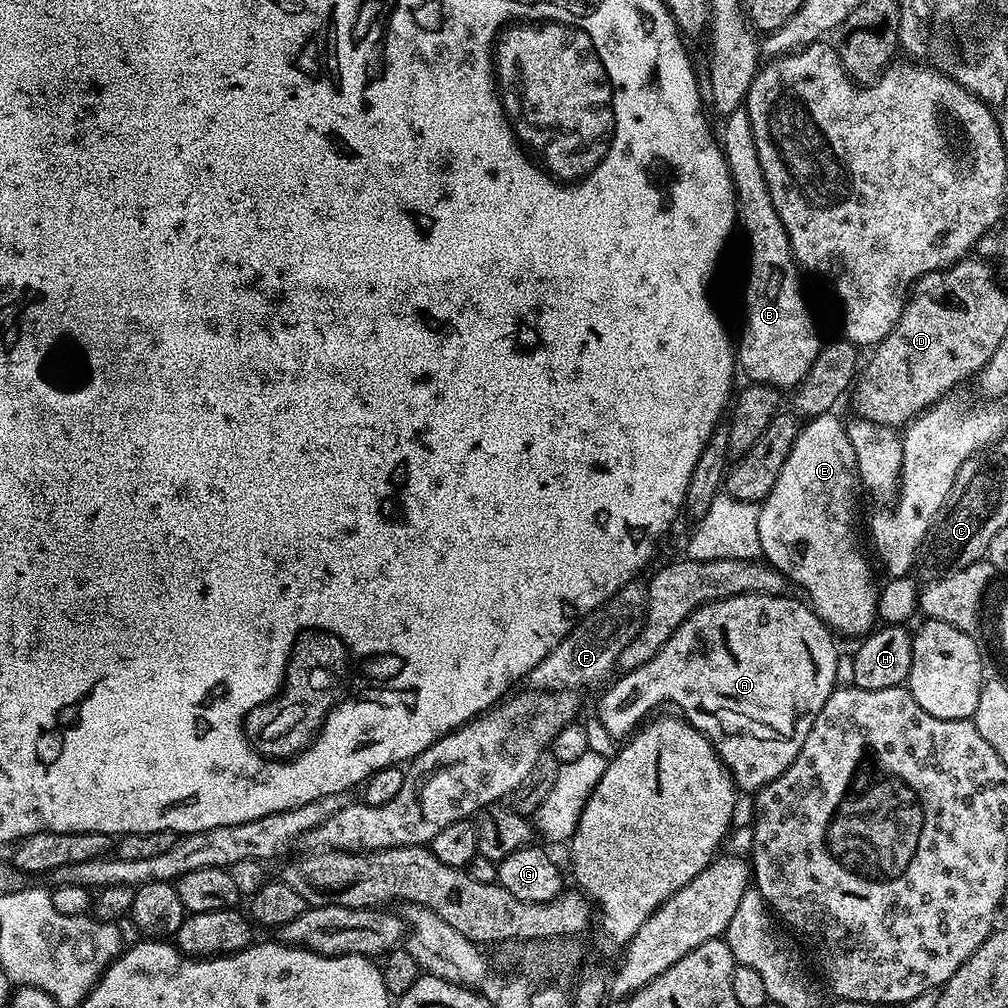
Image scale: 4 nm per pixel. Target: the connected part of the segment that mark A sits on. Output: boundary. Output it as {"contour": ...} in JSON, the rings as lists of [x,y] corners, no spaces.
{"contour":[[[743,592],[741,596],[711,600],[695,608],[648,662],[633,672],[617,675],[603,689],[605,692],[596,704],[596,716],[605,734],[620,742],[636,731],[636,716],[647,717],[648,708],[669,700],[680,708],[679,715],[714,746],[737,789],[745,788],[752,794],[774,782],[798,758],[798,750],[802,750],[814,718],[837,687],[838,650],[832,639],[828,625],[816,617],[811,607],[791,600],[788,594],[767,596]]]}

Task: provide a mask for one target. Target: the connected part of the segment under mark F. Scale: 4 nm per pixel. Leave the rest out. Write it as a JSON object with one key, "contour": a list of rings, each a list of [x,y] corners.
{"contour":[[[643,583],[623,584],[595,612],[573,623],[566,638],[562,638],[562,642],[558,642],[558,646],[554,646],[554,650],[550,650],[550,654],[529,673],[527,683],[532,683],[529,685],[536,690],[581,690],[591,684],[603,685],[613,675],[612,667],[617,667],[622,650],[640,632],[644,624],[645,603],[646,588]]]}

